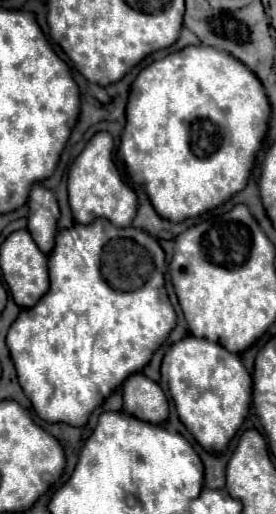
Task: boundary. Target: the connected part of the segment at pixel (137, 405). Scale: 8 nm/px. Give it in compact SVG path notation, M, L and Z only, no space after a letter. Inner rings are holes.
M142 372L126 378L122 384L122 394L126 414L150 424L162 424L168 418L168 400L162 388Z

